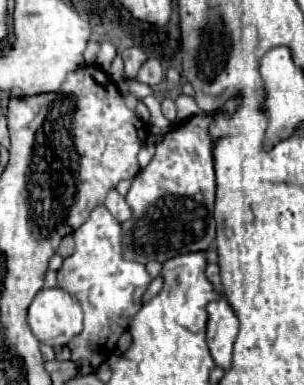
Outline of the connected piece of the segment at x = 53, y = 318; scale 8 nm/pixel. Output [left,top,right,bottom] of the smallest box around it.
[29,287,83,347]

